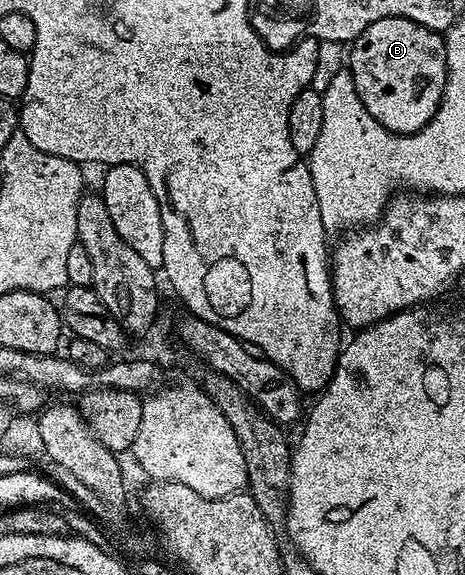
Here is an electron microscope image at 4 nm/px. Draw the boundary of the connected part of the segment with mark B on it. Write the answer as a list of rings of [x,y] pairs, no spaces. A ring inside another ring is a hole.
[[[386,17],[382,21],[374,21],[374,25],[352,40],[350,50],[347,70],[352,72],[358,97],[362,105],[370,109],[370,117],[374,117],[374,121],[381,123],[387,131],[399,135],[414,133],[431,121],[440,104],[448,72],[444,35],[441,32],[431,31],[426,29],[426,25],[418,25],[402,17]]]

